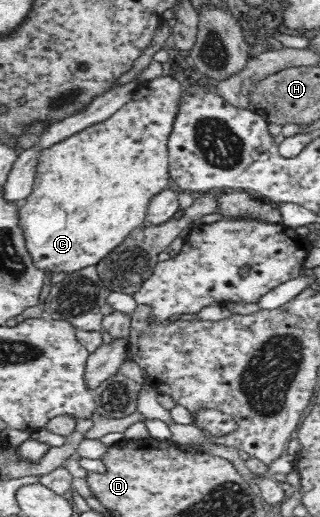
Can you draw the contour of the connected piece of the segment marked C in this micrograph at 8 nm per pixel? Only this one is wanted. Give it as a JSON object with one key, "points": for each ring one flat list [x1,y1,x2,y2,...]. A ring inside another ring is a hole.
{"points":[[161,76,153,81,141,83,140,86,132,94,130,100,127,100,118,110,115,110,107,119,87,126,85,129,63,138,61,141,54,143,51,147,41,151,41,157,36,167,34,177,34,185,32,192,23,200,21,207,21,227,25,231,25,241,27,248,35,267,41,268,44,272,66,271,74,272,88,265,96,265,103,257,107,255,114,247,117,247,125,237,135,228,139,228,146,224,146,213,151,198,163,191,167,187,169,181,170,169,168,160,168,139,171,135,175,117,179,113,179,105,181,105,181,95,183,95,181,85,170,76]]}

